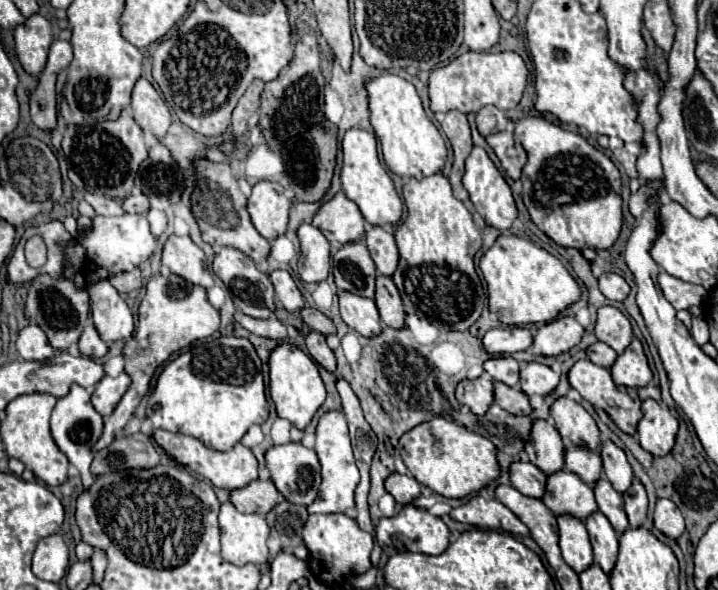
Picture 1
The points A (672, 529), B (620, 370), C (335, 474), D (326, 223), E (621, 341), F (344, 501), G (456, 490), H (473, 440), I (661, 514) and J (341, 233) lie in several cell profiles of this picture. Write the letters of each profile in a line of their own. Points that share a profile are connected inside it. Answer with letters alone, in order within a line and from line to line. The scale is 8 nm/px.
A I
B
C F
D J
E
G H

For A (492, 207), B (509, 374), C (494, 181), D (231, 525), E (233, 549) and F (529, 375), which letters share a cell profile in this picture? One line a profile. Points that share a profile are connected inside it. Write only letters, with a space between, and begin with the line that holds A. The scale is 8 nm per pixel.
A C
B
D E
F

